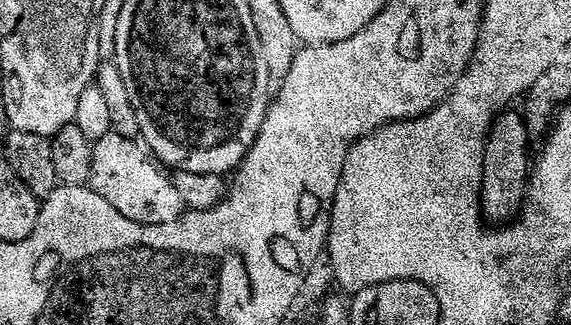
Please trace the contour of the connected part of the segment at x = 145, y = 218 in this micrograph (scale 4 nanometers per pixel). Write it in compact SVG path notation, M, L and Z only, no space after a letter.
M99 141L92 148L92 159L89 162L89 183L92 188L107 190L106 206L122 210L131 223L139 223L145 227L151 227L151 223L171 223L174 226L174 218L167 203L159 193L159 181L161 179L152 162L143 161L125 143L111 143L112 141Z

